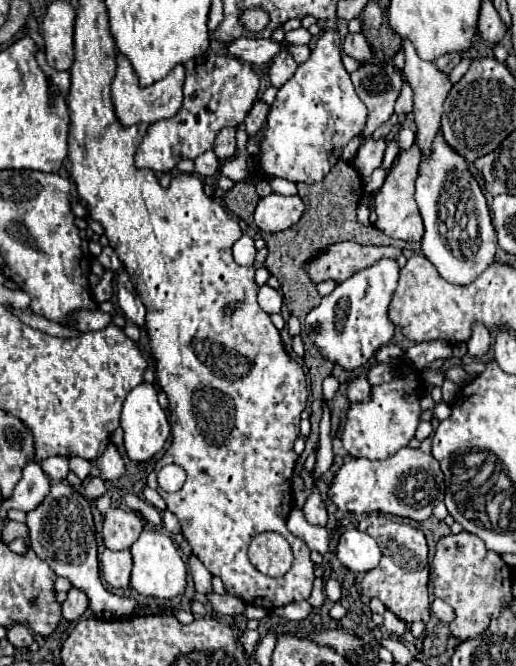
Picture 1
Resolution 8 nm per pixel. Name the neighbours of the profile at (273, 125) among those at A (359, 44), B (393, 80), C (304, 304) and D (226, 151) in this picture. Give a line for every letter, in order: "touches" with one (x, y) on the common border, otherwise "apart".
A: touches (341, 46)
B: touches (362, 103)
C: touches (322, 178)
D: apart

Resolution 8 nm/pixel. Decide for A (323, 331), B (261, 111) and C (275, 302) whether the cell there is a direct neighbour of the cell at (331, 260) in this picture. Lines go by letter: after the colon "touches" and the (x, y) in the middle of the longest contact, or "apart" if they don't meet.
A: touches (366, 267)
B: apart
C: apart

